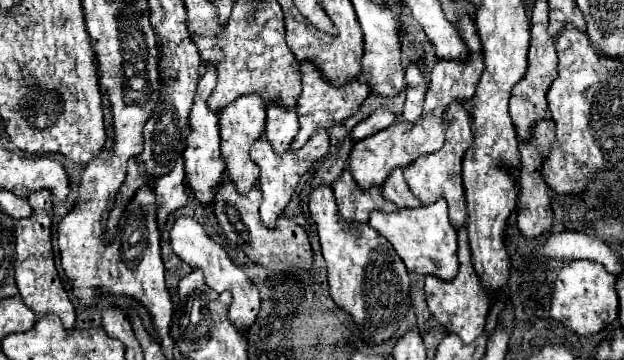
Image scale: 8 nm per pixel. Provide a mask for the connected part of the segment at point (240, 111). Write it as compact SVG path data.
M246 94L236 98L234 102L230 102L226 108L220 110L218 114L220 118L220 136L222 136L222 156L226 162L226 170L230 174L230 178L236 182L238 190L248 192L256 180L258 180L258 166L252 162L250 158L250 146L256 138L260 138L264 134L264 126L266 126L266 102L260 100L260 96L256 94Z

